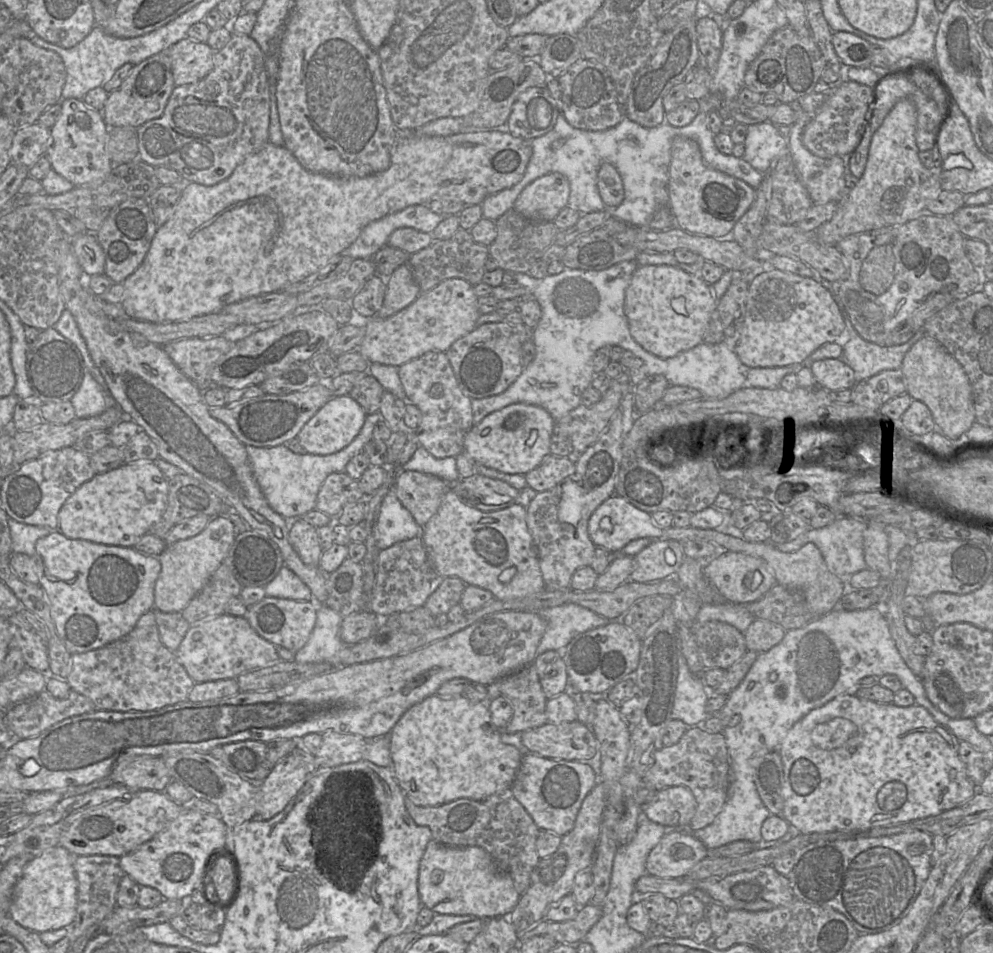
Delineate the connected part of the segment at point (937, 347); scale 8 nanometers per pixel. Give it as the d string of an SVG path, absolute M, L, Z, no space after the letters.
M923 336L907 351L900 369L906 393L929 408L937 431L958 441L975 422L971 386L960 363L936 340Z

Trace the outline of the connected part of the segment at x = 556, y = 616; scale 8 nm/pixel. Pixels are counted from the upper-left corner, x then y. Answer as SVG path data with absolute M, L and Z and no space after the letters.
M574 603L530 612L536 612L547 624L536 649L537 656L549 650L562 651L576 636L610 622L609 619Z

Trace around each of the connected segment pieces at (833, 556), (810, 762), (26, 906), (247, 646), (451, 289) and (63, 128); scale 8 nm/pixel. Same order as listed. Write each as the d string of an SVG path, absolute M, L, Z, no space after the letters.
M838 516L828 526L818 529L810 528L790 542L774 545L782 552L795 552L805 544L813 543L820 550L829 571L842 578L843 581L845 579L848 580L849 576L868 568L864 558L864 531L868 525L867 520L849 516Z
M839 695L823 706L811 710L797 721L779 746L784 770L782 816L801 833L812 833L865 832L874 827L901 824L938 815L968 801L977 792L977 787L968 777L966 765L959 757L959 743L960 741L947 726L936 721L927 709L916 703L912 706L900 707L893 703L883 704L863 700L856 695Z
M56 845L32 858L23 868L12 894L8 915L18 924L37 933L57 930L71 924L76 916L77 879L74 871L76 855Z
M227 614L190 625L174 653L195 683L236 679L243 673L284 661L280 660L276 646L262 638L246 618Z
M449 278L420 293L409 306L387 318L371 317L358 350L371 363L399 367L430 351L446 352L461 337L472 332L481 315L473 285L461 278Z
M83 99L62 100L60 115L50 131L52 143L44 156L48 158L55 172L74 187L98 186L108 177L112 170L108 151L109 127L102 111L88 107Z

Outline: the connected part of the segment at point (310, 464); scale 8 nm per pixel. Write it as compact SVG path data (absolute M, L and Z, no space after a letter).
M379 412L367 415L355 439L342 450L329 455L296 454L285 445L246 446L254 476L269 506L286 519L298 519L307 512L315 510L317 495L326 477L332 473L345 471L350 459L361 452L364 445L372 440L374 426L380 420L384 419Z

